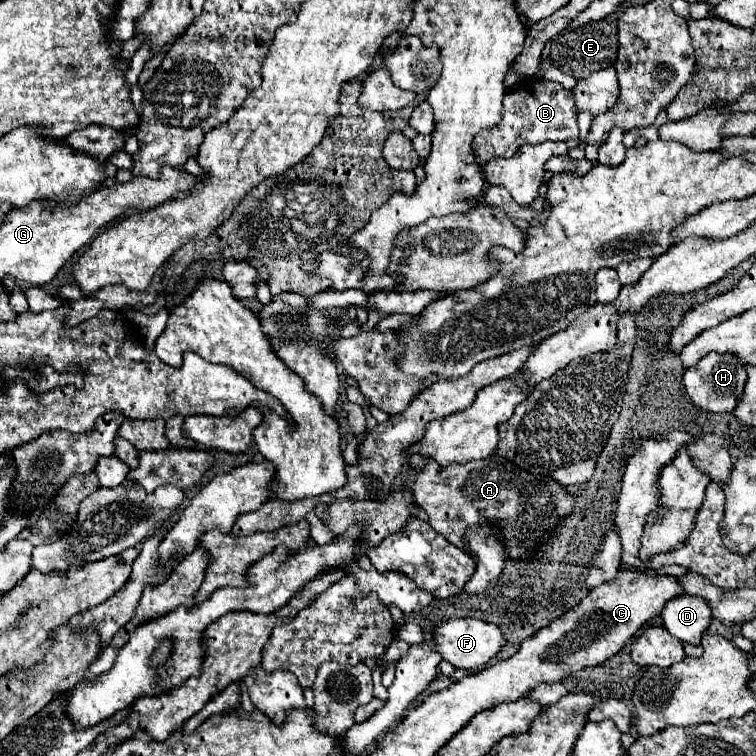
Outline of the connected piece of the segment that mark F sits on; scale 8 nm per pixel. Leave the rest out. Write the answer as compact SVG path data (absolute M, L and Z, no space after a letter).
M452 618L448 622L442 622L432 630L432 640L436 652L450 662L454 668L464 668L464 670L476 670L484 668L488 660L492 660L500 648L504 646L504 636L496 624L486 624L478 618Z

